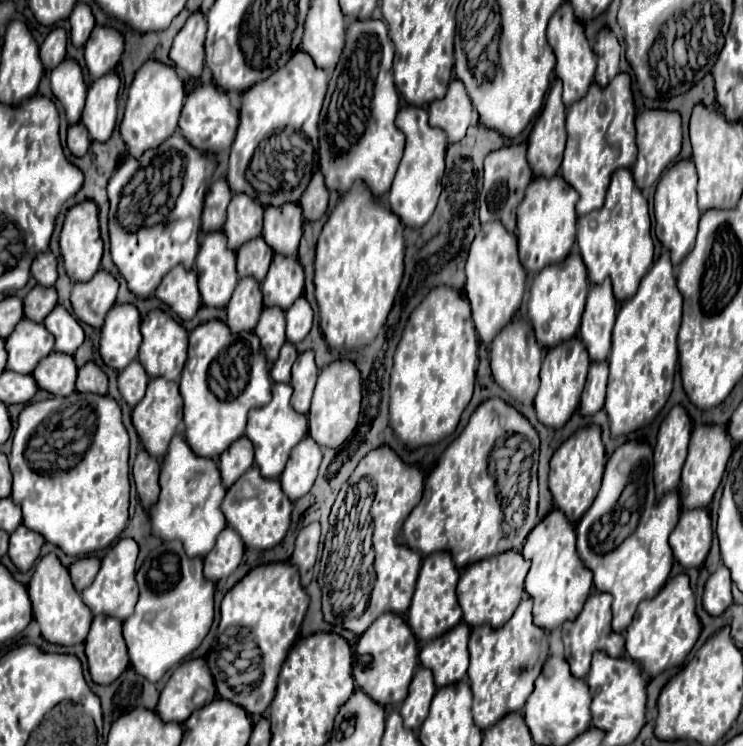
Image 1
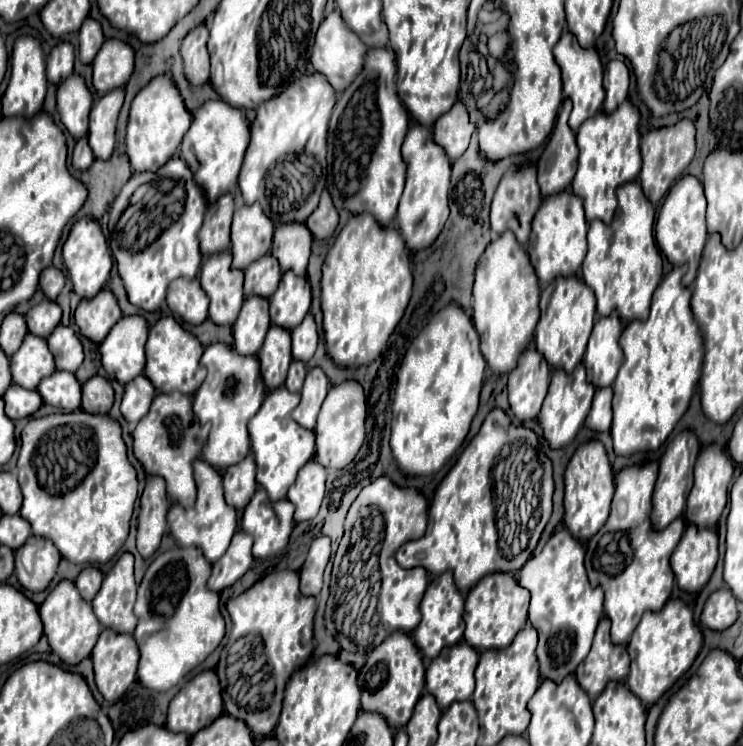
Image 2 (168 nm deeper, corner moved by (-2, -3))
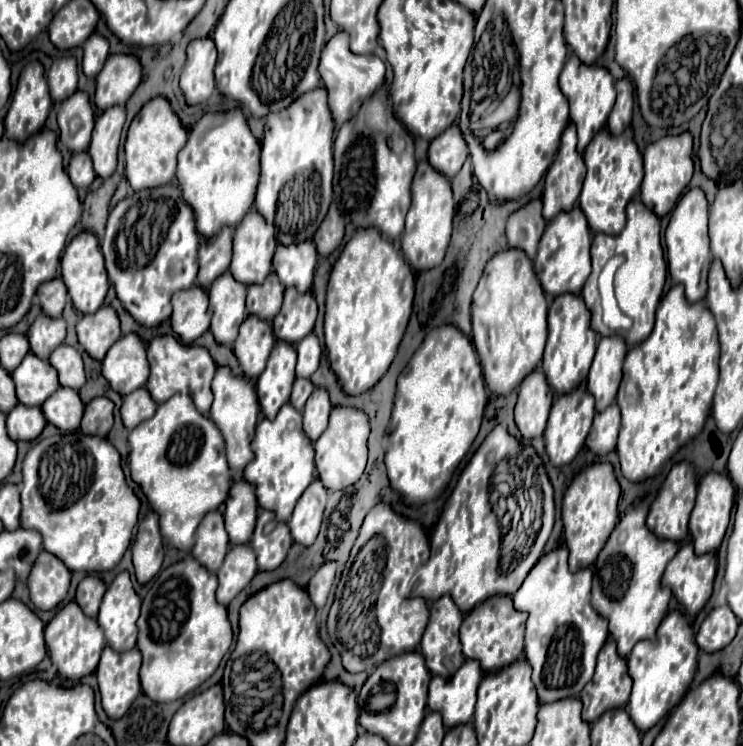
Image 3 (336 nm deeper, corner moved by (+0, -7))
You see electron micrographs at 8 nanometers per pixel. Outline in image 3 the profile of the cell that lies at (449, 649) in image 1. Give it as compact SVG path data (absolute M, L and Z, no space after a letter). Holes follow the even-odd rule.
M465 659L449 679L431 677L427 705L431 711L441 713L447 729L471 721L481 677L481 665L473 663L473 659Z

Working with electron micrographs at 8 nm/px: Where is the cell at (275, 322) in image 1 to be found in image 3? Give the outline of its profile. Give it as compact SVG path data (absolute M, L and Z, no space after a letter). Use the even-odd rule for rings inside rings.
M277 341L265 371L257 377L257 397L261 403L261 413L267 419L273 419L281 405L289 401L289 391L295 379L295 359L295 347L291 343Z

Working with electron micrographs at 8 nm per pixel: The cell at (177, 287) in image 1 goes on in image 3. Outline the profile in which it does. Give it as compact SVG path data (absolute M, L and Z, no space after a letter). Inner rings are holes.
M191 287L177 291L171 299L173 315L171 325L175 333L183 339L183 343L193 343L201 333L209 329L211 313L209 313L209 297L205 289Z

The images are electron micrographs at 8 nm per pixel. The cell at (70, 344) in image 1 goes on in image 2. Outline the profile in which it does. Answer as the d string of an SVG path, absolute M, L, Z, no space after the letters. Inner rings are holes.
M59 325L47 339L59 371L75 373L83 363L83 345L71 327Z

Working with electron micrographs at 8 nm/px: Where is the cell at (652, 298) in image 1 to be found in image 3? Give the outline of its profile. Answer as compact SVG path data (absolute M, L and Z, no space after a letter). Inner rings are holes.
M673 285L657 307L653 333L633 345L623 361L623 379L617 393L617 405L621 409L621 431L617 439L617 455L621 473L629 481L641 481L661 471L665 461L689 439L693 439L701 429L711 411L713 391L717 385L717 359L719 359L719 343L717 329L711 311L703 301L689 303L685 299L683 287Z

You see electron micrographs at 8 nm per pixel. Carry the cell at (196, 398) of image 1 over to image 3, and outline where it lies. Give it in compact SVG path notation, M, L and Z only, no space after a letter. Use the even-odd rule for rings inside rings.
M219 365L211 387L213 387L213 405L211 405L209 417L223 435L225 455L227 455L227 463L229 463L231 471L239 473L253 459L249 443L253 439L255 423L259 419L259 399L255 393L255 385L249 377L233 375L227 365Z

